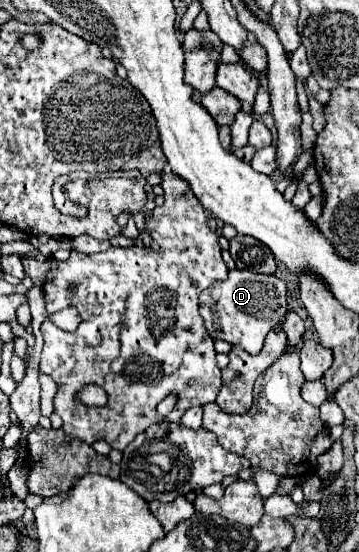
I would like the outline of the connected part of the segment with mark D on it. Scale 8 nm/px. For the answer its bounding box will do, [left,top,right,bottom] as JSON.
[199,269,287,355]

